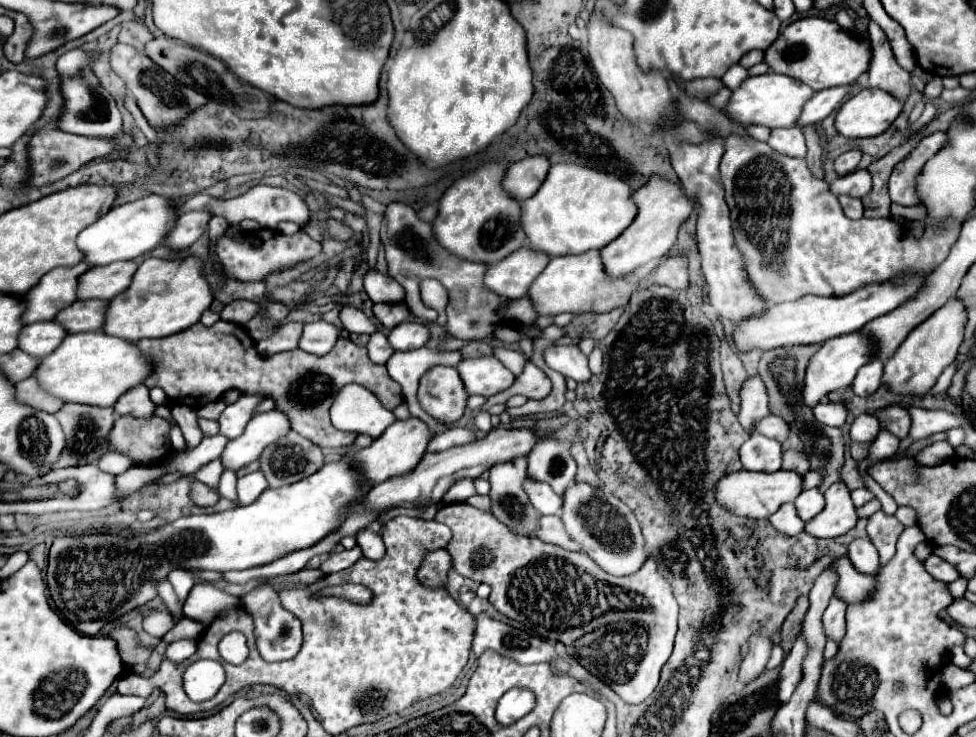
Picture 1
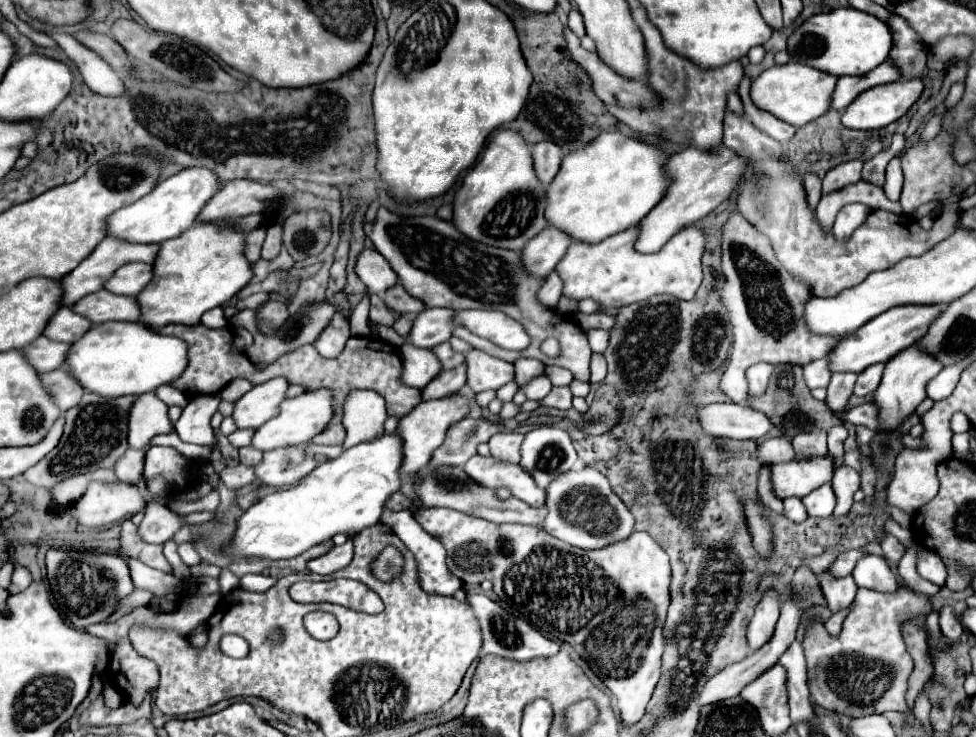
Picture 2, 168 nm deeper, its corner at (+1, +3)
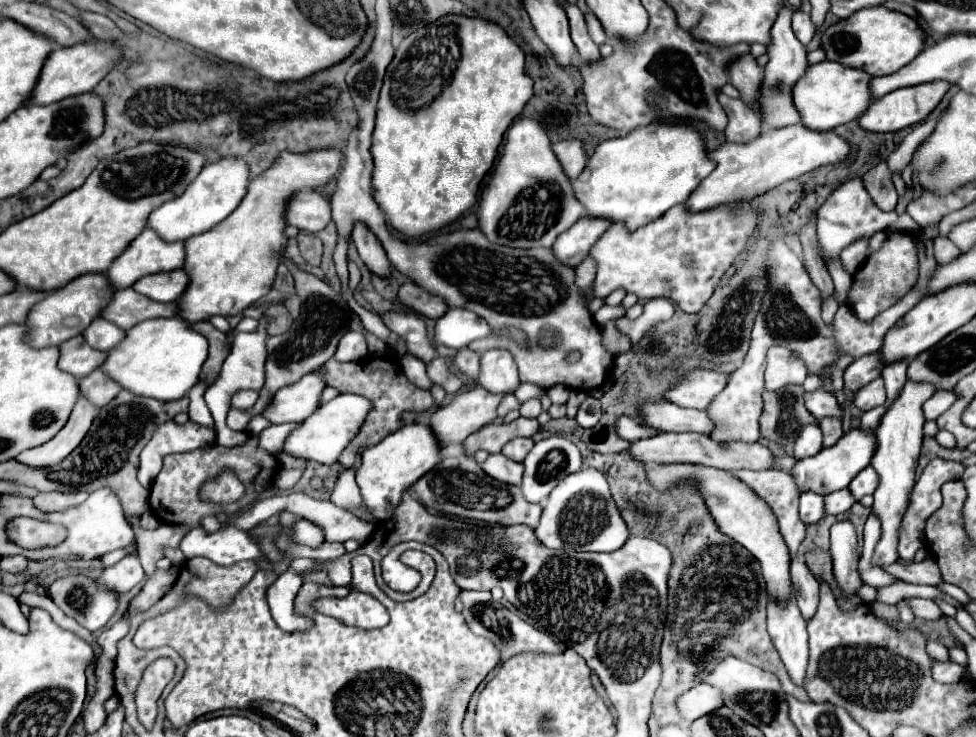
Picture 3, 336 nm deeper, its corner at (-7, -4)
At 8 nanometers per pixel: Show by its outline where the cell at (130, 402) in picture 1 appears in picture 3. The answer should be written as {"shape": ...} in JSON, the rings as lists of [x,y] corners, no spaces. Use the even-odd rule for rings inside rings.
{"shape":[[[164,422],[156,432],[154,438],[146,444],[146,448],[140,454],[140,468],[138,468],[138,480],[140,484],[150,490],[154,478],[162,470],[162,460],[168,454],[174,452],[192,452],[200,450],[202,446],[210,446],[216,442],[216,430],[200,426],[196,422],[186,422],[182,426],[170,422]]]}

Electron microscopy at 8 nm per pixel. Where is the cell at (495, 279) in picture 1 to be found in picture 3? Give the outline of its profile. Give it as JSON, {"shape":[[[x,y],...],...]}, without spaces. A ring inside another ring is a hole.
{"shape":[[[582,216],[558,242],[554,242],[552,250],[558,256],[560,262],[566,262],[568,266],[578,266],[588,254],[594,242],[608,230],[610,220],[606,218],[590,218]]]}

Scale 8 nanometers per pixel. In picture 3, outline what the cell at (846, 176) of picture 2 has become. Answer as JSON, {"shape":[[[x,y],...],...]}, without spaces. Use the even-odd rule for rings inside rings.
{"shape":[[[854,178],[842,186],[838,186],[830,198],[826,200],[826,204],[818,210],[818,246],[820,246],[820,256],[824,260],[824,264],[832,258],[838,258],[840,252],[854,244],[860,238],[872,238],[876,232],[888,230],[888,228],[902,228],[902,232],[912,234],[914,230],[920,230],[918,224],[904,212],[902,216],[898,216],[896,212],[882,212],[878,210],[872,202],[870,196],[866,194],[866,190],[862,190],[862,182],[860,178]]]}

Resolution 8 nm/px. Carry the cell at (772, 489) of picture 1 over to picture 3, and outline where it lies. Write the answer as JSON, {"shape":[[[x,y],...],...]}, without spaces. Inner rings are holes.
{"shape":[[[854,428],[854,430],[846,432],[834,446],[822,448],[812,458],[798,460],[796,466],[792,468],[792,476],[798,482],[800,490],[814,490],[816,494],[826,496],[830,492],[848,488],[848,484],[852,482],[852,478],[870,464],[874,452],[876,452],[876,434],[870,432],[870,430]]]}

